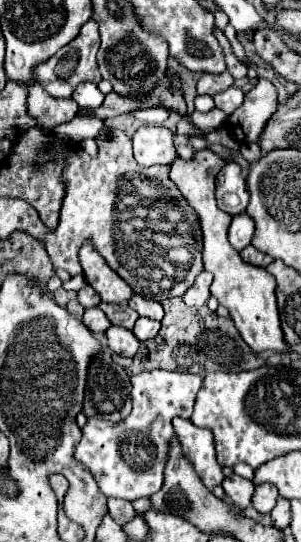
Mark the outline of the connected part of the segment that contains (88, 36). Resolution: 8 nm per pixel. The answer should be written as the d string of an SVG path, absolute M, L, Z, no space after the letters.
M89 19L75 41L67 43L59 53L55 53L51 59L39 63L39 67L35 67L35 81L39 81L39 85L55 99L65 99L71 97L71 93L75 91L75 87L81 81L91 81L91 83L99 83L101 75L99 75L99 67L97 67L97 49L99 49L99 27L93 19Z

